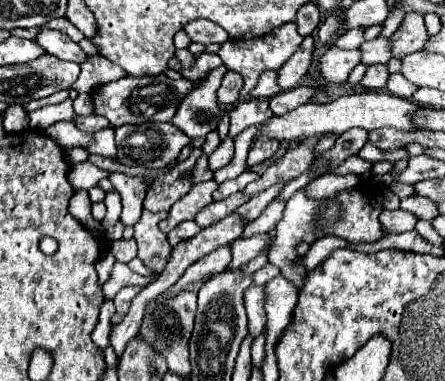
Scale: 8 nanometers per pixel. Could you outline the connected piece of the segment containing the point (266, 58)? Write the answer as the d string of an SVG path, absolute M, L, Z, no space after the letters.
M288 22L288 24L282 24L282 28L276 28L274 32L266 34L266 36L260 36L260 38L252 38L252 40L228 40L228 42L224 42L220 46L218 56L222 58L222 62L224 62L224 66L228 70L240 72L240 76L244 80L244 86L240 90L240 98L246 98L250 94L250 90L258 84L260 72L280 70L282 64L298 50L300 42L302 42L302 36L298 34L296 24Z

